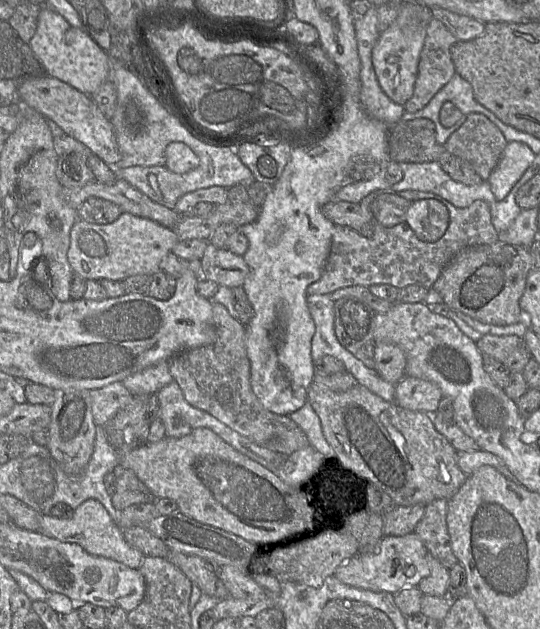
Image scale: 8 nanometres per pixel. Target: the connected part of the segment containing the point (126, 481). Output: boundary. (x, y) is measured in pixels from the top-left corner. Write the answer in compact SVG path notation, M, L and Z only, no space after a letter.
M118 464L113 474L116 478L116 489L111 501L116 510L122 511L133 504L156 502L157 498L132 470Z

